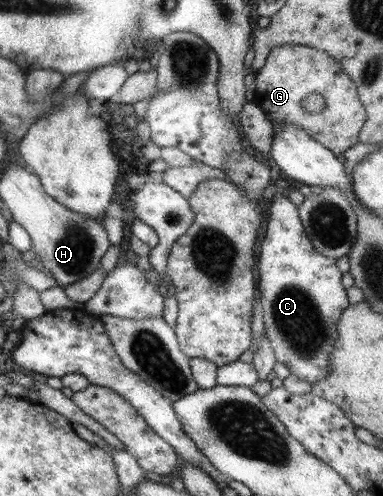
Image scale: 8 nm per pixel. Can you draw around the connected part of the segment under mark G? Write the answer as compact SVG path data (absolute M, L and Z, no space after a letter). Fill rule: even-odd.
M281 45L272 48L255 75L255 94L252 102L257 104L271 124L291 124L291 126L299 126L301 130L305 130L305 134L309 134L309 138L313 138L315 142L322 144L333 154L341 154L343 150L347 150L349 146L353 146L359 142L358 136L361 127L365 122L365 109L359 102L357 91L353 81L341 70L341 66L333 60L325 51L314 49L310 46L303 45ZM307 94L319 94L325 105L321 110L311 114L301 107L301 100Z

